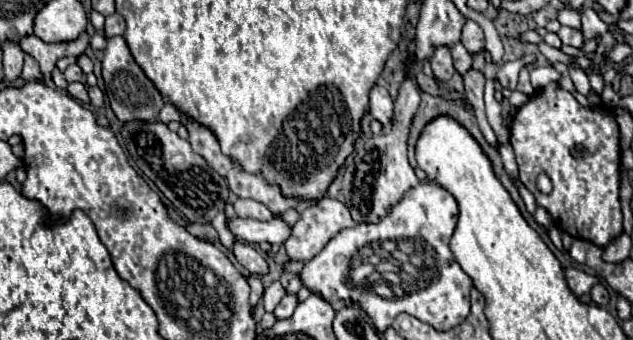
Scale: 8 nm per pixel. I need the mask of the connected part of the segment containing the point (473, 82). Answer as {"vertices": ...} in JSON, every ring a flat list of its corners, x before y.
{"vertices":[[470,69,462,75,462,81,464,81,464,93,466,97,470,99,470,103,474,105,474,115,478,119,478,125,484,133,484,137,490,141,490,143,496,143,496,135,492,131,492,127,488,125,486,121,486,113,484,113,484,75,478,71,478,69]]}

